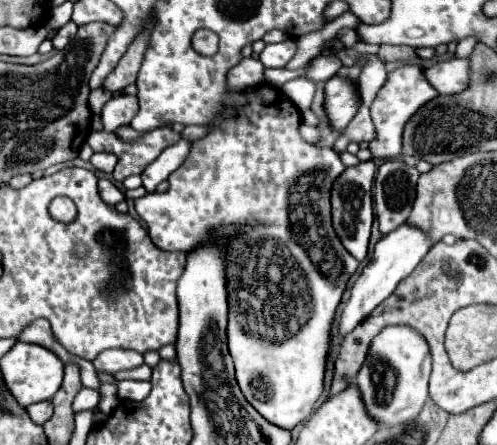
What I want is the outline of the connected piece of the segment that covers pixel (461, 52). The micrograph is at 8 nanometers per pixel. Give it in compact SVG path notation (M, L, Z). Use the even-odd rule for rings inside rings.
M465 38L465 40L461 40L459 46L457 46L457 50L455 50L455 58L467 58L467 56L471 54L471 50L473 50L475 44L477 44L475 38Z

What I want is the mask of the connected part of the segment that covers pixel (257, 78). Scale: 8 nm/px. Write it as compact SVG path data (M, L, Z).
M243 58L241 64L237 64L229 72L229 86L231 88L245 88L245 86L259 86L263 84L263 70L265 66L255 58Z

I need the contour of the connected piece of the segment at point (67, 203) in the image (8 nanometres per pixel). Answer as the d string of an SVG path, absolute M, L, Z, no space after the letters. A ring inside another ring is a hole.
M62 196L56 197L51 201L49 213L55 220L61 220L61 222L73 222L75 216L77 216L75 204L69 198Z

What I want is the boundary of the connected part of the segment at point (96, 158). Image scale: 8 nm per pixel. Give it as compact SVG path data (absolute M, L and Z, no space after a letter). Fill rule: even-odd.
M93 154L91 164L93 164L93 168L97 168L105 174L111 174L115 164L117 164L117 156L113 156L113 154Z

